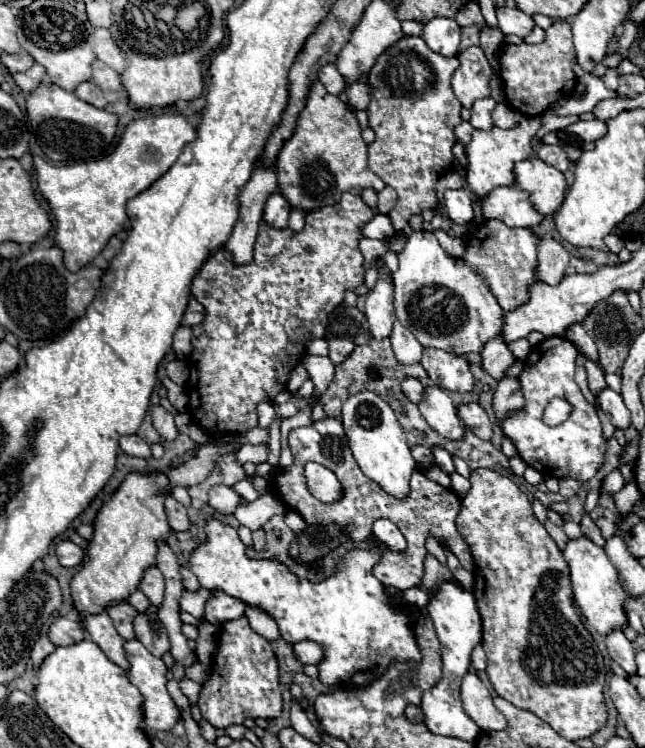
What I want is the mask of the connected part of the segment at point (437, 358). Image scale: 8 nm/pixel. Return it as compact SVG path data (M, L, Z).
M424 349L420 363L434 385L462 393L472 389L472 373L462 357L440 349Z

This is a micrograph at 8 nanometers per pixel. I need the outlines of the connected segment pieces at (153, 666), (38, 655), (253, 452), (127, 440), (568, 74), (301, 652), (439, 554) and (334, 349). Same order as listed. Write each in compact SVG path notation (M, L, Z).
M130 639L124 643L124 651L126 651L126 659L130 663L128 669L128 679L132 685L136 685L144 697L142 703L142 711L144 711L144 725L152 731L170 731L174 727L174 723L180 719L180 711L174 705L172 697L166 691L166 665L162 659L154 657L152 653L148 653L148 649L138 641L138 639Z
M40 635L38 641L34 643L32 651L30 651L30 657L32 657L32 661L34 661L34 667L38 669L38 665L42 663L42 659L44 659L46 655L50 655L54 649L56 649L56 645L48 639L48 635Z
M242 445L240 451L238 451L238 461L242 461L242 465L248 463L248 461L252 461L252 463L258 465L258 463L266 461L266 455L268 455L268 447L266 445L260 445L260 447Z
M124 435L120 437L120 449L128 455L134 455L134 457L150 457L150 445L140 439L138 435Z
M552 21L552 25L546 29L546 39L538 45L504 45L498 61L506 101L522 113L528 113L530 109L530 115L542 115L556 101L570 97L578 83L574 73L576 53L568 21Z
M300 641L300 643L294 643L294 655L298 657L300 663L312 663L312 665L318 665L322 661L322 647L312 643L312 641Z
M429 537L426 540L425 547L428 553L434 555L442 564L446 564L446 555L436 539L434 539L433 537Z
M334 337L334 339L328 341L328 349L330 349L328 357L332 359L334 365L338 365L338 363L342 363L342 361L352 353L354 343L350 343L350 341L346 341L346 339L338 339L338 337Z

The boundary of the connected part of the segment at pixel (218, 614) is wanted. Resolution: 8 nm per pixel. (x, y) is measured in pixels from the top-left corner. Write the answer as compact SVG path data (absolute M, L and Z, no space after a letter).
M212 591L212 599L206 603L204 609L204 619L212 625L216 623L226 623L232 619L238 619L244 615L246 605L222 591Z

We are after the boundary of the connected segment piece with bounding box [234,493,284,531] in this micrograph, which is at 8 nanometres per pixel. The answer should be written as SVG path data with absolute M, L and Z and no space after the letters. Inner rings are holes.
M266 493L251 502L250 505L238 506L234 511L234 517L241 525L254 531L254 529L262 527L272 515L282 515L282 513L284 513L284 503L278 497L274 497L272 493Z

